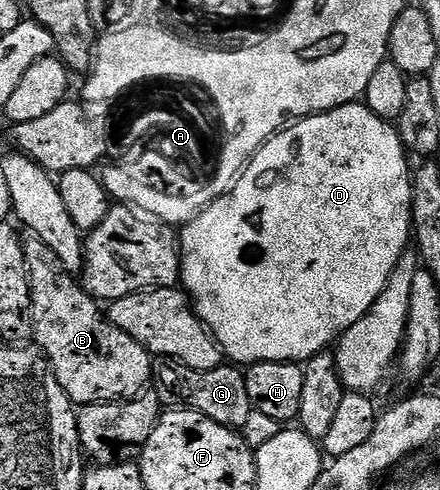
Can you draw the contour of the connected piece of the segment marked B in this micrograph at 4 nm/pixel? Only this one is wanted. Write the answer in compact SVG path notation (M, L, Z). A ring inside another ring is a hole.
M33 237L27 238L22 244L24 249L24 261L26 262L26 272L28 273L28 285L30 286L30 318L32 324L32 339L33 342L38 342L37 350L45 355L47 364L56 377L58 387L64 389L64 393L70 398L71 404L77 405L79 408L91 407L93 403L121 403L127 399L139 398L147 390L148 384L152 379L152 356L146 350L144 345L140 345L132 337L128 337L128 333L124 333L116 325L110 323L109 318L104 314L94 296L86 292L85 287L71 272L64 269L64 265L56 257L56 253L52 253L52 249L48 249L48 245L44 245L44 241Z

